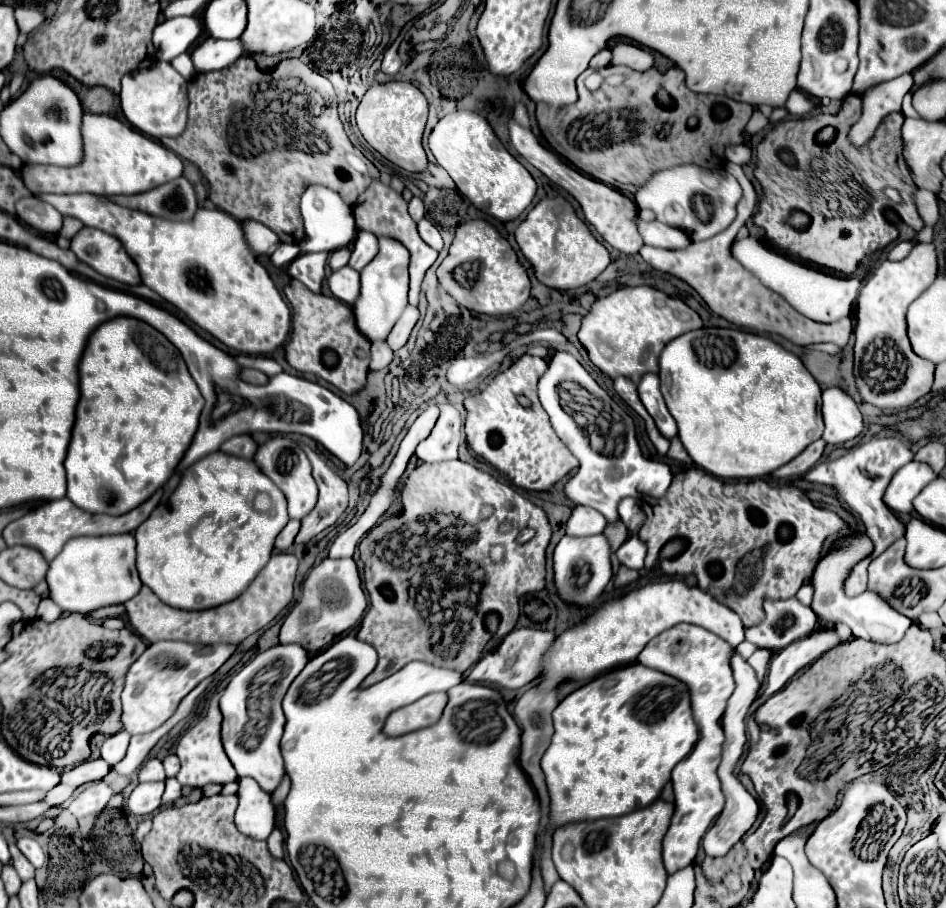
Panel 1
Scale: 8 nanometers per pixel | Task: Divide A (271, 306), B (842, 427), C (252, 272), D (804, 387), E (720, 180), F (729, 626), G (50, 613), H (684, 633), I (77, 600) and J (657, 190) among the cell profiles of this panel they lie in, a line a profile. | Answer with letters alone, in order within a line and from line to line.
A C
B
D
E J
F
G
H
I

